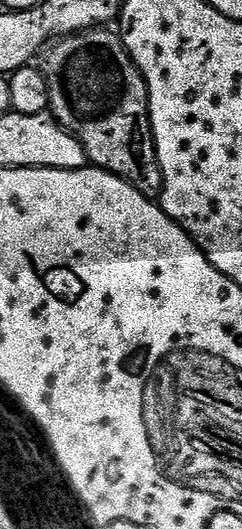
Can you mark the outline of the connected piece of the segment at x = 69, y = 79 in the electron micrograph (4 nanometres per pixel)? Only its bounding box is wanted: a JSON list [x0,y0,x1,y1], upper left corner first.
[42,26,164,198]

